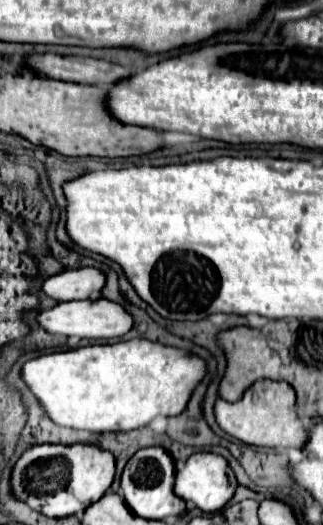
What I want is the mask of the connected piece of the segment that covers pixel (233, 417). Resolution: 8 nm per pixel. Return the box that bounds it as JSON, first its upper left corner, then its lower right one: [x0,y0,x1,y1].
[213,379,307,449]

